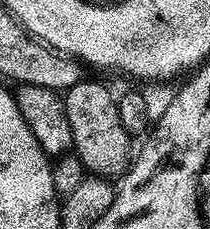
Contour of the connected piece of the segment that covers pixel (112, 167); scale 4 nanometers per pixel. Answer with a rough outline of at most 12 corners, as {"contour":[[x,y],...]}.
{"contour":[[79,79],[63,105],[92,176],[122,177],[133,140],[116,97]]}

